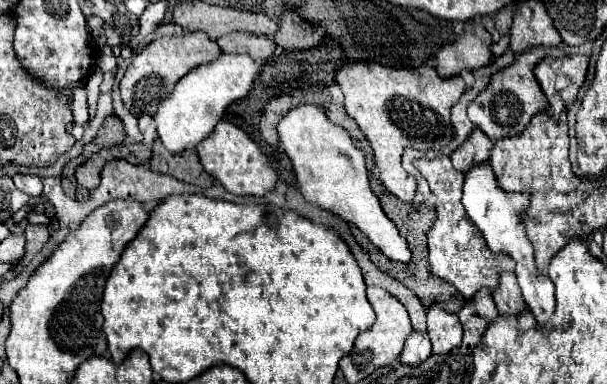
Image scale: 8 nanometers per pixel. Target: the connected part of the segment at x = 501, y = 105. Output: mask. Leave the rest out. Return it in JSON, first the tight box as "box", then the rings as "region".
{"box":[468,47,552,141],"region":[[[550,47],[526,49],[514,59],[514,63],[492,73],[486,89],[480,91],[478,97],[468,105],[470,121],[476,127],[480,127],[492,141],[498,141],[500,137],[506,137],[506,135],[518,135],[534,117],[534,113],[548,109],[548,101],[540,89],[540,83],[534,77],[534,65],[548,55],[552,57]]]}

